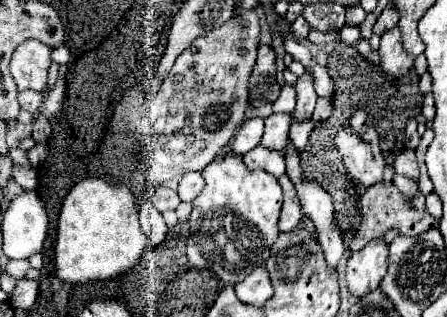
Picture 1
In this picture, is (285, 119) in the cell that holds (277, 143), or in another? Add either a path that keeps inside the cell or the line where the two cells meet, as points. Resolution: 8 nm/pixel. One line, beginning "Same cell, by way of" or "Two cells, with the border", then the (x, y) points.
Same cell, by way of (279, 131)

